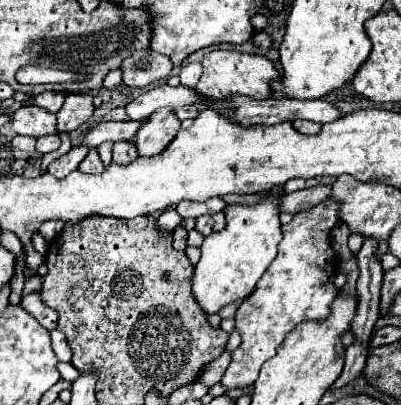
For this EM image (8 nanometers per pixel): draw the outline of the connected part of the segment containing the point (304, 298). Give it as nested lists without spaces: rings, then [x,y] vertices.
[[[327,200],[323,204],[311,206],[293,216],[289,224],[283,226],[283,240],[279,244],[277,258],[265,270],[257,282],[257,290],[239,306],[235,314],[235,328],[241,332],[243,342],[233,352],[231,364],[225,370],[221,384],[231,388],[251,386],[263,362],[275,356],[277,346],[283,342],[285,334],[305,320],[323,320],[329,314],[329,306],[339,292],[333,284],[337,274],[337,256],[331,248],[331,228],[339,222],[337,210],[341,202]]]

